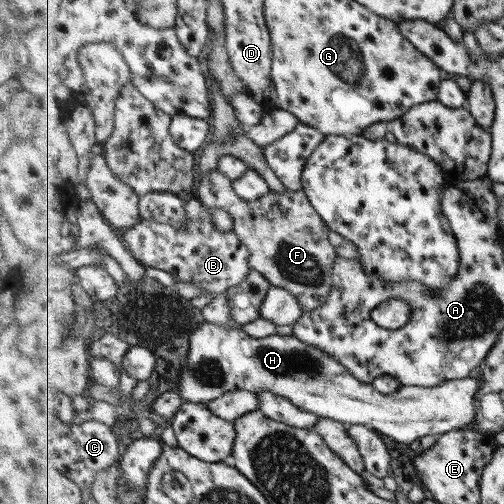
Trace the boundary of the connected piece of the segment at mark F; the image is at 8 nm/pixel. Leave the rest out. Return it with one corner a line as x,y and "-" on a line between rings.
218,170
207,174
197,174
199,185
197,187
198,198
209,208
222,208
233,215
234,231
244,241
251,253
250,266
258,269
273,287
286,288
300,301
301,308
312,311
322,307
329,298
333,284
333,269
336,262
337,247
330,239
330,226
312,205
307,193
301,189
298,191
275,192
270,190
263,198
252,201
243,200
233,188
233,180
229,179

